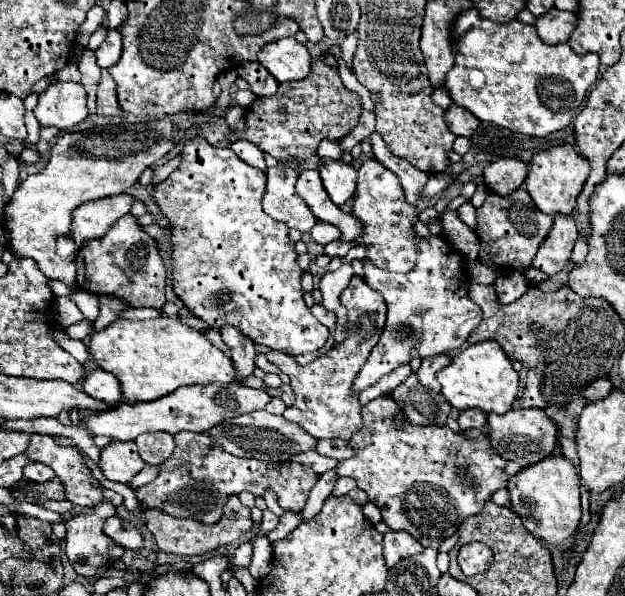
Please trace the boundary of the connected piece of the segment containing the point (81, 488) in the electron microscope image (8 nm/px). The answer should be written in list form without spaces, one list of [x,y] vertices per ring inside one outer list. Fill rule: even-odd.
[[[34,434],[30,440],[30,446],[26,450],[26,454],[34,460],[34,462],[42,462],[46,466],[50,466],[56,476],[60,478],[60,482],[64,484],[64,492],[66,492],[66,500],[70,500],[76,506],[82,508],[94,508],[100,502],[112,502],[114,508],[122,506],[122,496],[116,492],[110,492],[106,488],[102,488],[98,484],[98,480],[92,476],[92,472],[82,464],[82,456],[78,452],[78,448],[62,448],[56,444],[56,440],[52,436],[44,436],[44,434]]]

